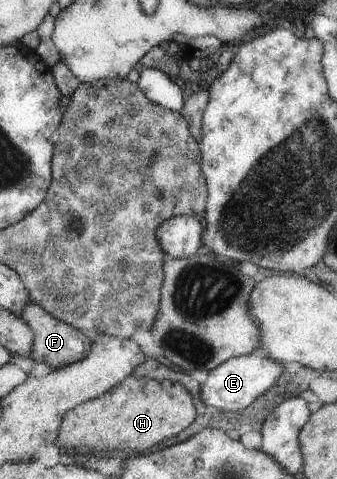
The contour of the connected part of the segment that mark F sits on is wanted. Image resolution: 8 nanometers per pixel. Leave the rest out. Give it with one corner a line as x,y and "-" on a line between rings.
27,301
19,315
31,328
33,339
29,357
32,361
45,363
49,367
62,368
63,366
79,361
90,352
91,336
85,331
80,331
47,313
38,303

